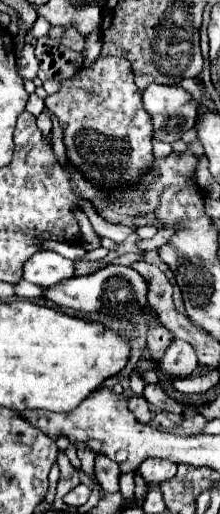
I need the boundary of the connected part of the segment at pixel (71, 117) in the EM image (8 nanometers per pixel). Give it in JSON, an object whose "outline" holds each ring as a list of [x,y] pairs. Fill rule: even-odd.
{"outline":[[[99,55],[89,67],[77,71],[75,77],[65,79],[59,93],[45,99],[45,107],[55,113],[63,127],[63,141],[67,147],[69,161],[81,169],[89,179],[101,187],[119,187],[125,181],[137,181],[143,173],[151,169],[153,163],[153,123],[149,113],[141,103],[141,91],[133,81],[131,63],[125,57],[105,57]]]}

